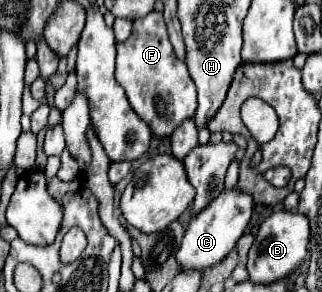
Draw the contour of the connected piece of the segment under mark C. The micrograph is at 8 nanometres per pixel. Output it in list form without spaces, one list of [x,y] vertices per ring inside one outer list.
[[[224,191],[222,195],[218,195],[218,201],[214,201],[214,205],[210,205],[210,209],[198,213],[198,217],[194,217],[194,221],[190,221],[182,245],[176,253],[176,261],[180,265],[182,271],[206,271],[212,265],[220,263],[222,259],[226,259],[226,255],[236,247],[238,239],[244,235],[250,217],[252,217],[252,209],[254,209],[254,201],[250,195],[242,193],[242,191]]]

